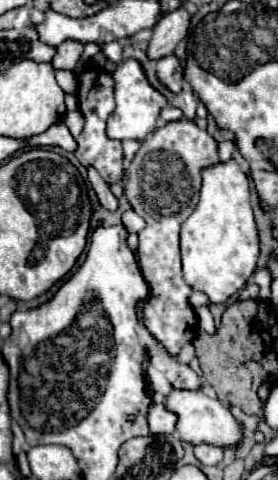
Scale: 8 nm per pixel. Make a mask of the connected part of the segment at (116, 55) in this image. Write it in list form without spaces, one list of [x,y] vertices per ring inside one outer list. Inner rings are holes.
[[[112,41],[112,43],[104,45],[104,47],[102,47],[102,53],[106,55],[108,61],[112,61],[112,63],[116,63],[116,65],[122,63],[122,45],[120,45],[118,41]]]

